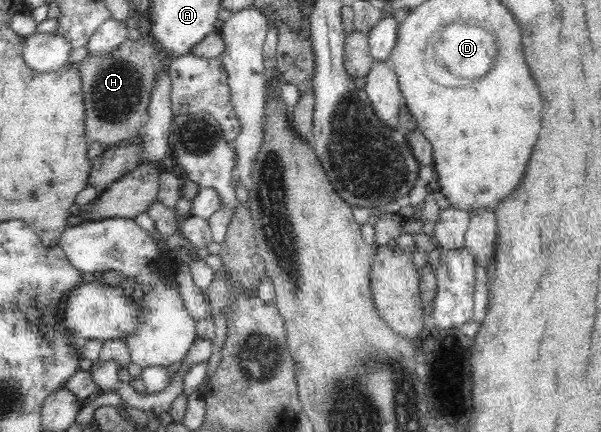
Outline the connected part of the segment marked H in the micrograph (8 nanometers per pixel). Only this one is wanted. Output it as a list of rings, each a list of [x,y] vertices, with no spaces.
[[[125,37],[117,47],[103,53],[88,53],[80,62],[84,97],[84,136],[87,147],[99,143],[103,152],[128,144],[141,135],[160,65],[150,38]]]

